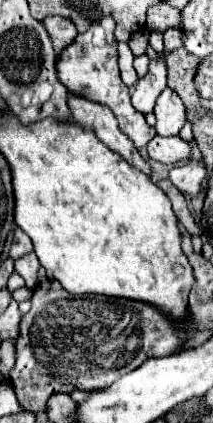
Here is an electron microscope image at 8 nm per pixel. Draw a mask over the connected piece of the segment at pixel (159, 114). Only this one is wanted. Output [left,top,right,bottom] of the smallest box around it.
[155,89,186,136]

